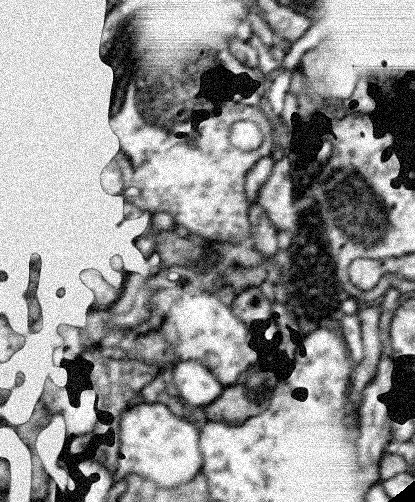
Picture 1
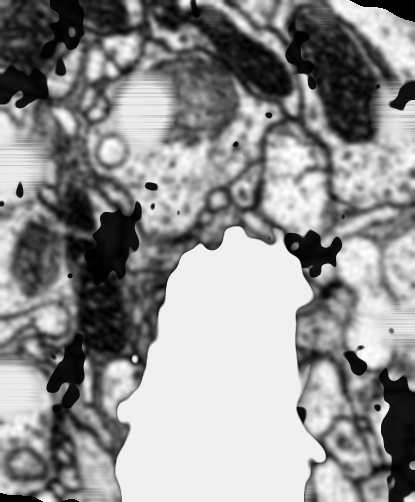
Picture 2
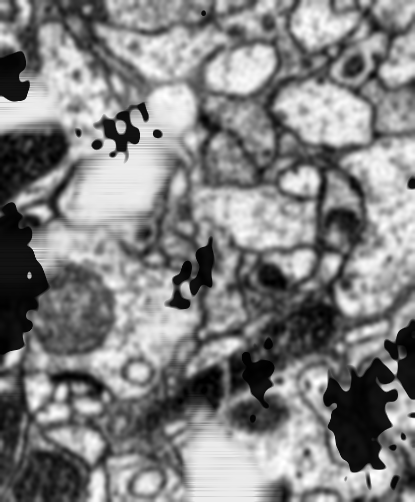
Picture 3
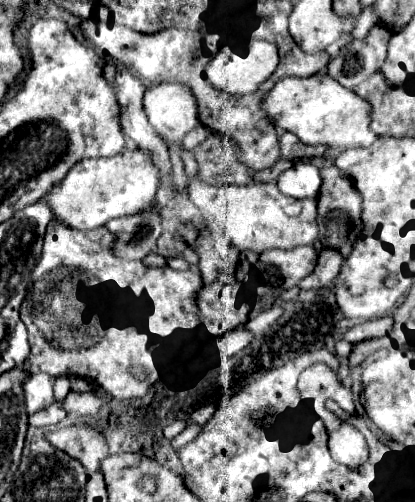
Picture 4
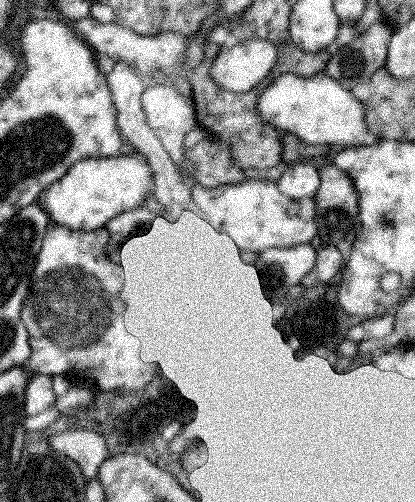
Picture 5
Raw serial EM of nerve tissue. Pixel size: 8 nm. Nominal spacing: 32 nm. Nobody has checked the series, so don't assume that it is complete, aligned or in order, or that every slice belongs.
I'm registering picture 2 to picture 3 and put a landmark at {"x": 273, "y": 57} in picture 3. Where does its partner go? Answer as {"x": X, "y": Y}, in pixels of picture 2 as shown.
{"x": 376, "y": 367}

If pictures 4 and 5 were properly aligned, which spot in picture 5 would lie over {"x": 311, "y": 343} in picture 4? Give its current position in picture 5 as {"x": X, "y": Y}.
{"x": 311, "y": 343}

